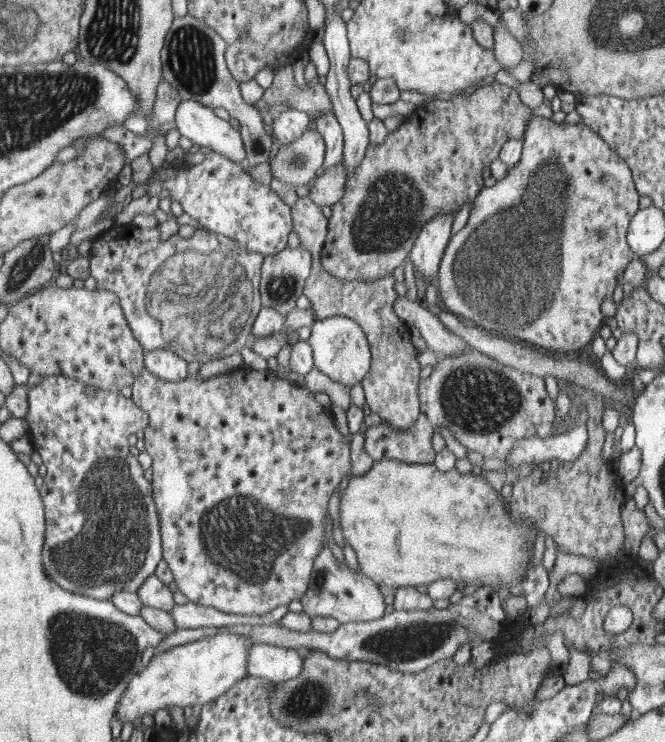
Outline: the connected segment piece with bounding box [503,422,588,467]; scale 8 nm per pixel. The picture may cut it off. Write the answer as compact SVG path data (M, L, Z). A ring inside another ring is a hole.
M586 422L568 428L566 434L544 438L530 437L518 439L514 450L503 460L508 465L518 467L523 464L540 466L545 461L554 459L561 463L577 460L586 449L588 428Z

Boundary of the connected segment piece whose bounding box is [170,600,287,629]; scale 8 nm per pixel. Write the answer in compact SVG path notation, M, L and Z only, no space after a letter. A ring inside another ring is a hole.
M189 600L185 604L176 604L170 615L173 616L178 629L195 629L238 624L274 625L286 613L286 606L282 605L267 613L232 614Z

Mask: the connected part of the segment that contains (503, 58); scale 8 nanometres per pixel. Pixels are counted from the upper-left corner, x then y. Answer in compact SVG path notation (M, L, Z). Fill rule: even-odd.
M498 19L494 30L494 50L493 53L499 61L504 65L502 69L514 68L520 64L524 64L524 50L522 44L518 42L518 38L514 37L506 23L502 19Z

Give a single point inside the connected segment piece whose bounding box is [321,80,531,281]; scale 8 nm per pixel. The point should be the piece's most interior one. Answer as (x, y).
(432, 164)

